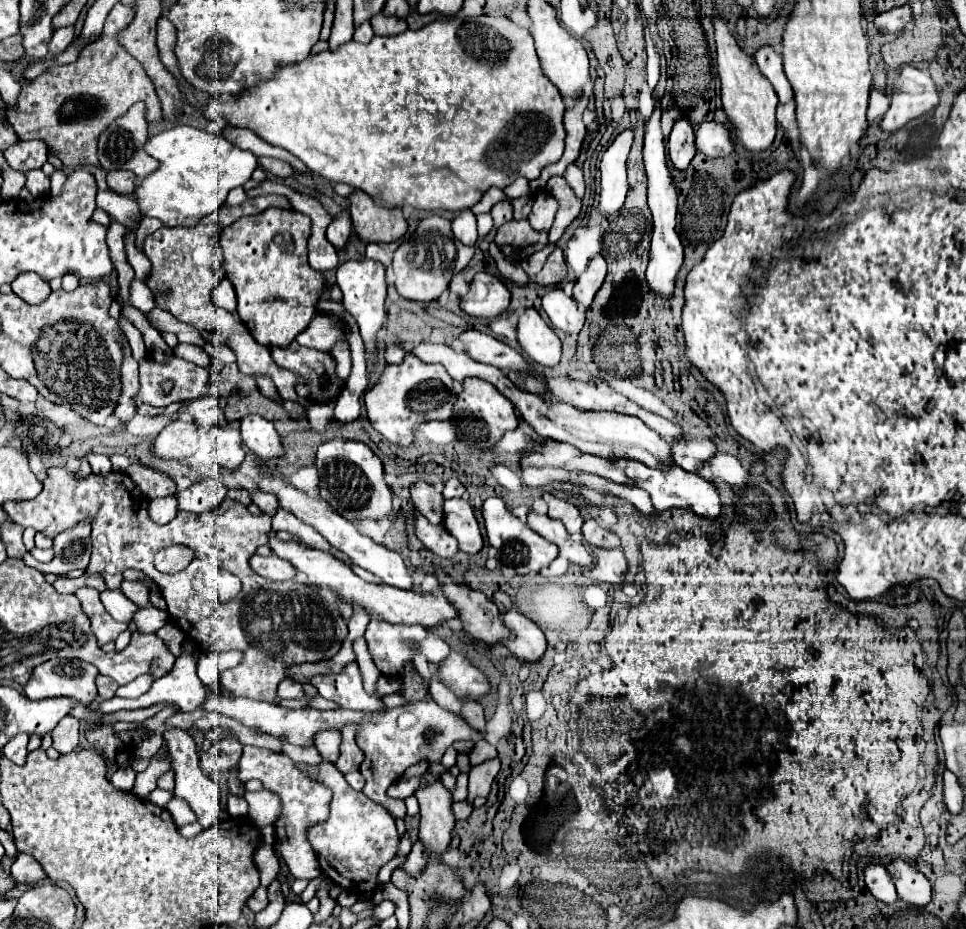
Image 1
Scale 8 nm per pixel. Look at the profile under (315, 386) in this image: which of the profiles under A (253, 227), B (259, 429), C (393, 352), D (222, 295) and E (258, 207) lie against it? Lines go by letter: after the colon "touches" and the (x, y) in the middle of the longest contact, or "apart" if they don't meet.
A: touches (285, 346)
B: apart
C: apart
D: apart
E: touches (288, 370)

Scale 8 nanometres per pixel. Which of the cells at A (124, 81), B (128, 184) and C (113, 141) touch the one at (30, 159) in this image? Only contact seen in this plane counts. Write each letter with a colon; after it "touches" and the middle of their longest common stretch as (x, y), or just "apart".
A: touches (37, 139)
B: apart
C: apart

